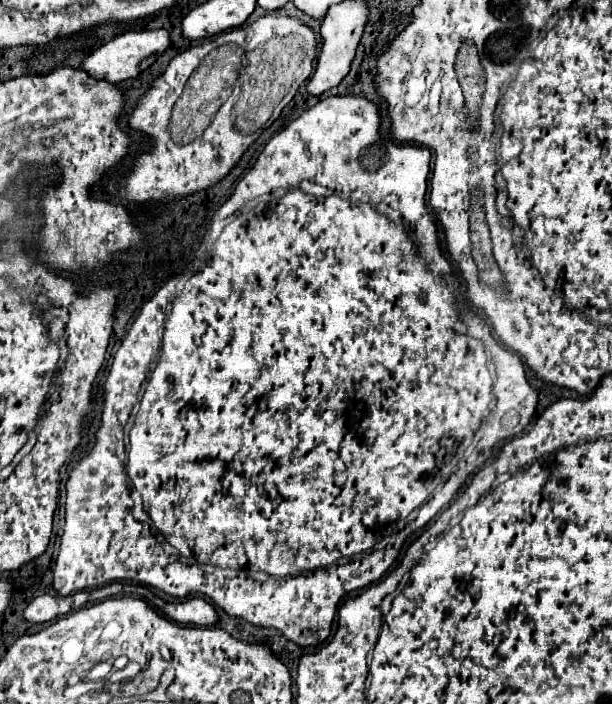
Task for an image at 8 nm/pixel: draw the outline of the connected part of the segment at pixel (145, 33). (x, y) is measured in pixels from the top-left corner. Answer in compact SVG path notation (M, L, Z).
M142 30L142 32L126 32L116 36L114 40L110 40L108 44L100 46L98 50L94 50L82 64L80 68L84 68L92 78L96 80L108 80L112 84L116 82L124 82L128 78L134 78L140 74L140 62L148 58L148 66L156 60L156 56L160 56L170 44L170 36L166 30Z

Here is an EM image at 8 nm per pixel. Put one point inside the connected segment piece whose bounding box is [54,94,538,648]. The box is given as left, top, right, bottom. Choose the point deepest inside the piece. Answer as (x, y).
(373, 390)

